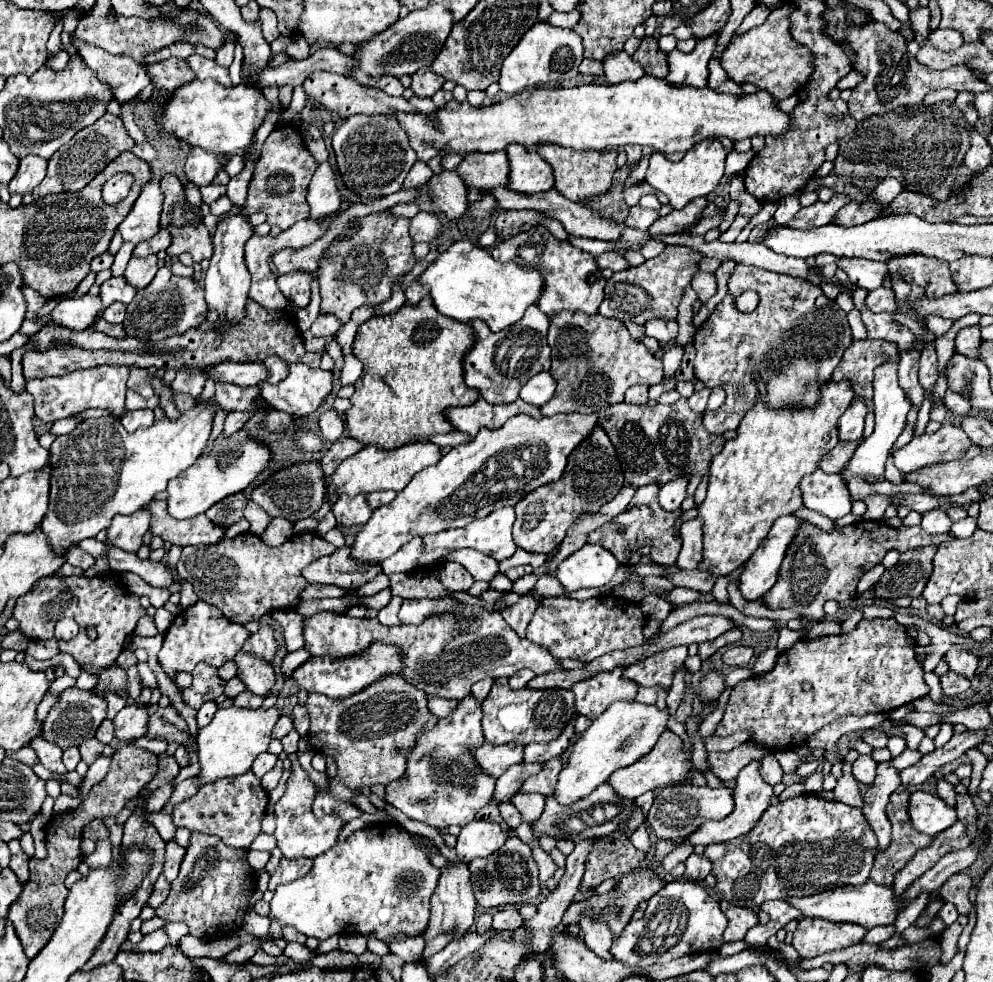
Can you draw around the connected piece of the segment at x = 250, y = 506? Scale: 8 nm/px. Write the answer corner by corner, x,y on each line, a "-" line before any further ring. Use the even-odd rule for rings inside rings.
252,500
247,501
244,517
250,523
249,532
260,536
271,522
272,518

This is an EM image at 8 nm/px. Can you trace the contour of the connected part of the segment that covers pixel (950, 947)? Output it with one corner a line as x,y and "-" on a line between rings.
960,916
952,926
948,926
942,932
942,936
940,936
940,946
942,946
942,958
940,958
940,962
942,964
948,964
954,958
954,954
958,952
958,938
960,938
960,934
962,934
962,930
964,930
966,924
968,924
968,918

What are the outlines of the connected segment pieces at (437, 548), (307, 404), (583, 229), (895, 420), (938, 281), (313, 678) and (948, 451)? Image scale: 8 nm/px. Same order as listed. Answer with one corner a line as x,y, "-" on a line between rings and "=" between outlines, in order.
500,508
500,510
488,514
488,516
482,518
482,520
474,520
474,522
468,524
466,528
444,530
444,532
440,532
440,534
424,536
424,546
426,546
428,556
422,556
418,566
432,566
432,564
436,564
438,560
444,562
444,560
446,560
446,554
450,552
450,548
474,548
474,550
480,550
480,552
492,556
494,560
510,558
510,556
516,552
516,544
514,544
514,540
512,540
512,524
514,524
514,520
516,520
514,508
=
288,364
288,376
278,384
262,384
260,394
276,410
296,416
312,414
332,390
332,372
306,364
=
504,186
500,188
494,188
490,190
498,202
498,208
502,210
538,210
538,212
546,212
548,216
560,220
566,228
568,234
572,236
584,236
584,238
600,238
600,240
626,240
630,244
642,244
646,240
650,240
648,232
642,232
642,230
634,230
634,228
628,228
624,224
616,224
612,220
606,220
606,218
600,218
598,212
586,208
584,204
576,204
564,196
560,196
560,192
556,192
554,188
548,190
548,192
540,192
536,196
524,196
520,192
512,192
=
886,362
882,366
876,368
874,372
874,410
876,410
876,428
874,434
866,440
862,440
854,452
854,456
850,458
848,466
842,472
844,482
848,482
852,476
858,476
862,480
868,478
880,478
884,476
884,466
888,460
888,454
896,442
896,438
902,434
904,426
906,426
906,414
910,412
912,404
908,402
906,394
902,388
898,388
898,376
896,376
896,368
898,362
=
906,254
886,260
890,276
900,276
908,284
924,288
926,298
940,298
958,292
948,262
924,254
=
372,644
368,648
368,654
362,654
360,658
350,656
350,658
310,658
306,660
302,666
298,666
292,672
292,680
300,690
306,692
318,692
324,694
328,698
346,698
352,696
356,692
360,692
364,686
372,684
378,678
384,678
388,674
394,674
400,670
400,656
398,656
398,648
392,646
384,646
384,644
=
942,424
936,434
922,434
912,438
904,448
894,452
894,464
902,474
924,466
958,460
972,446
966,432
952,424

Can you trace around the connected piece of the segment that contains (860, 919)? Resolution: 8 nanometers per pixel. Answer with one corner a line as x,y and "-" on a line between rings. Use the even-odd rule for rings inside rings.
868,880
862,886
842,886
834,890
824,890
814,896
792,898
786,902
796,906
806,918
822,918
828,922
852,922
864,928
874,928
880,924
892,924
896,920
896,908
900,904
900,896
894,896
890,886
880,886

